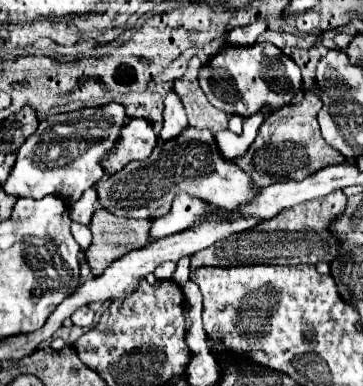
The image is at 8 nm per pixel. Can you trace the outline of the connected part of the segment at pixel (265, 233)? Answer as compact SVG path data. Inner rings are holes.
M335 190L335 192L331 192L323 198L307 200L307 202L301 202L301 204L293 206L293 208L281 210L277 216L273 216L269 220L263 220L253 230L231 234L229 238L217 240L213 246L193 254L191 272L195 272L197 268L203 268L203 266L223 266L223 268L227 268L227 266L245 266L245 264L317 264L317 262L331 262L337 256L337 242L329 234L329 226L331 226L333 218L337 218L345 210L345 202L347 202L347 198L345 198L343 190Z

